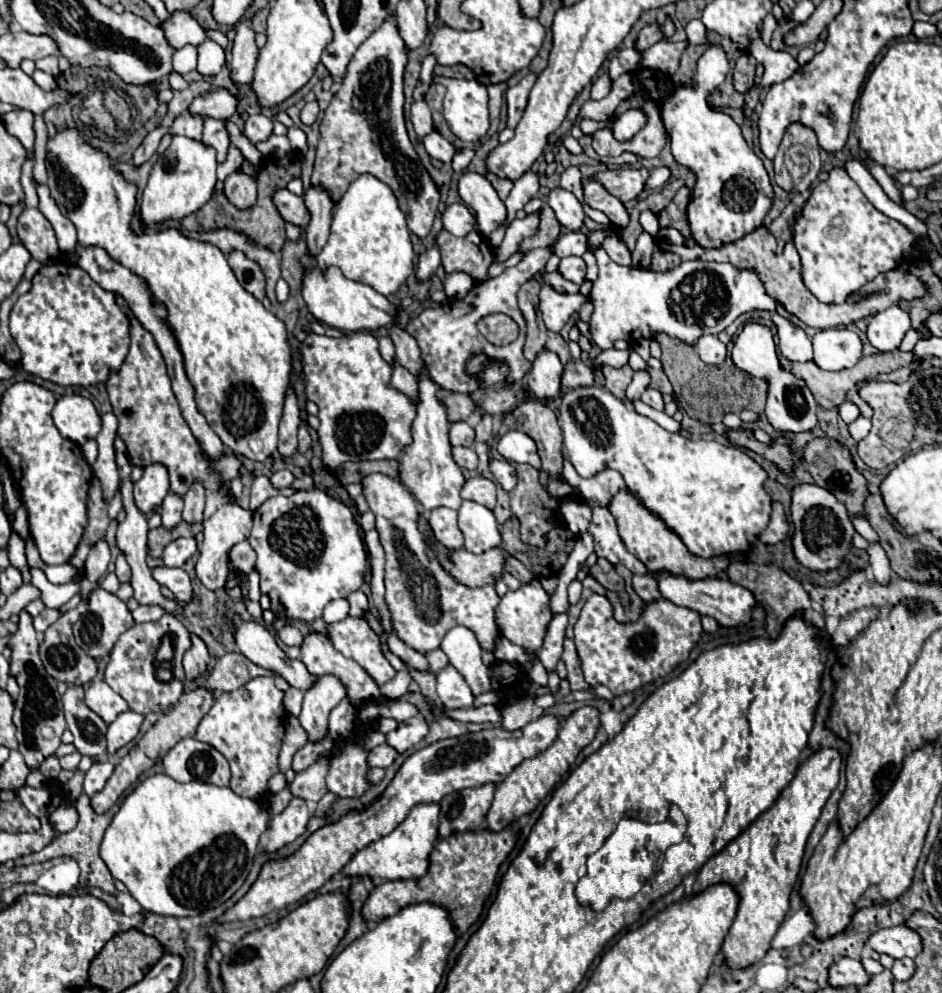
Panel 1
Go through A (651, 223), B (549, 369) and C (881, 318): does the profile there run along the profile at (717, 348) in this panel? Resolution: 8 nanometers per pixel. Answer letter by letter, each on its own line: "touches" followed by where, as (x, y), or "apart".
A: apart
B: apart
C: apart

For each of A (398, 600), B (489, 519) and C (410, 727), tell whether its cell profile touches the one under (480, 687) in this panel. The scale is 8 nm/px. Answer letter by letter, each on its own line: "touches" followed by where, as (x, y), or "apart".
A: touches (466, 628)
B: apart
C: apart

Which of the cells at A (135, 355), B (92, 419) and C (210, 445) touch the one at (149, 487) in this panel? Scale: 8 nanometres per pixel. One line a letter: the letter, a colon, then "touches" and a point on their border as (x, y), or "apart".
A: touches (166, 472)
B: apart
C: apart

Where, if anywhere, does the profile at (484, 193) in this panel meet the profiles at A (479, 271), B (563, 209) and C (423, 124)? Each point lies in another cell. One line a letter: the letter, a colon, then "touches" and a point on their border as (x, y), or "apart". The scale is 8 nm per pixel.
A: touches (481, 234)
B: apart
C: apart

